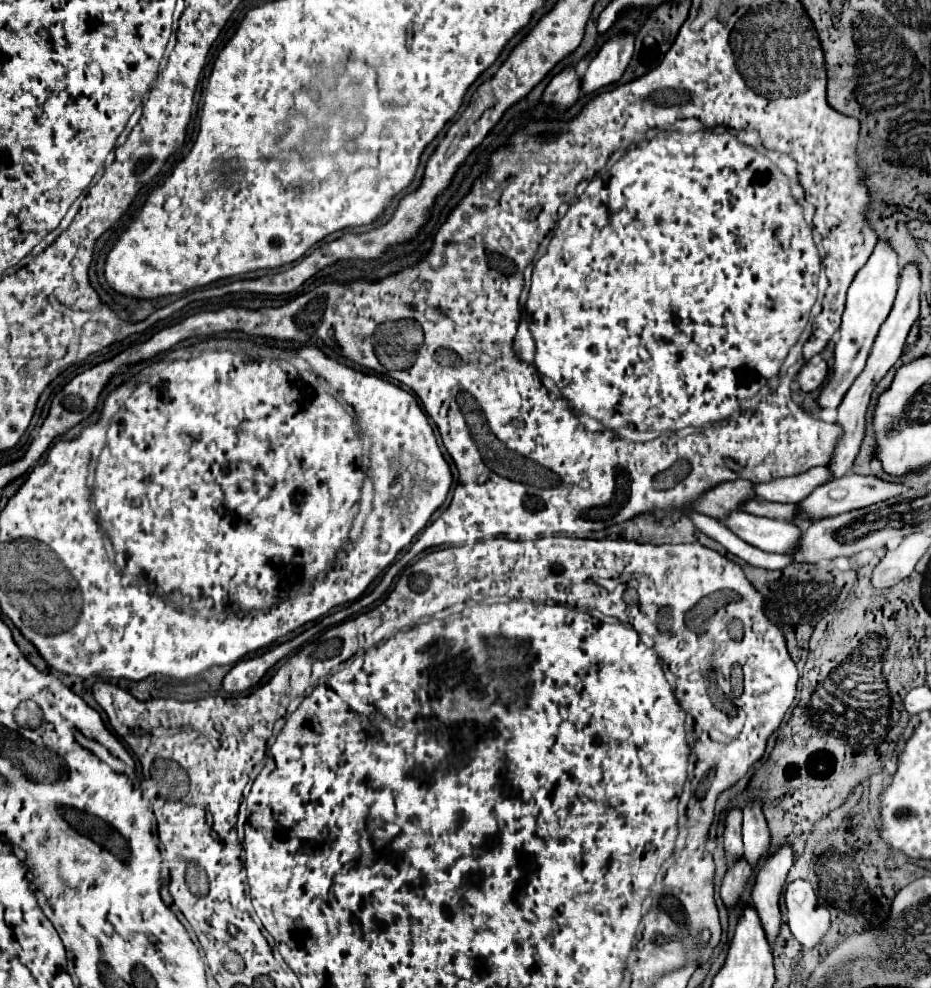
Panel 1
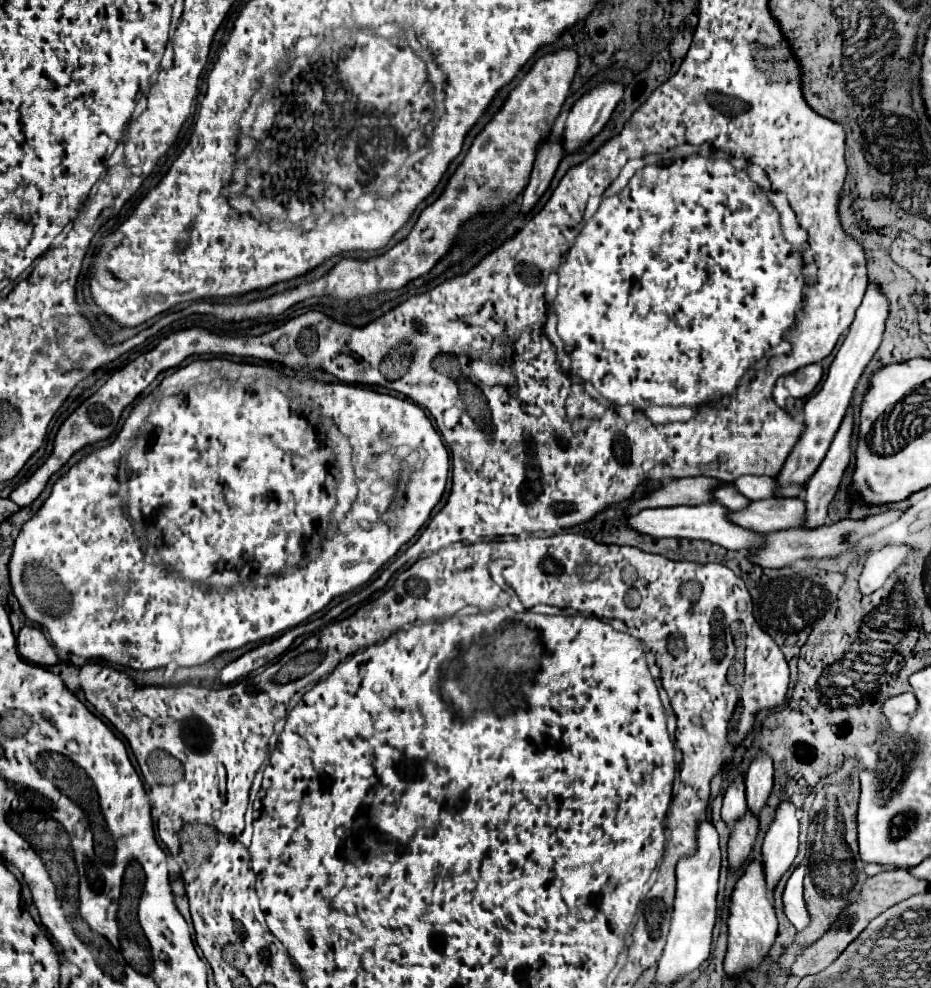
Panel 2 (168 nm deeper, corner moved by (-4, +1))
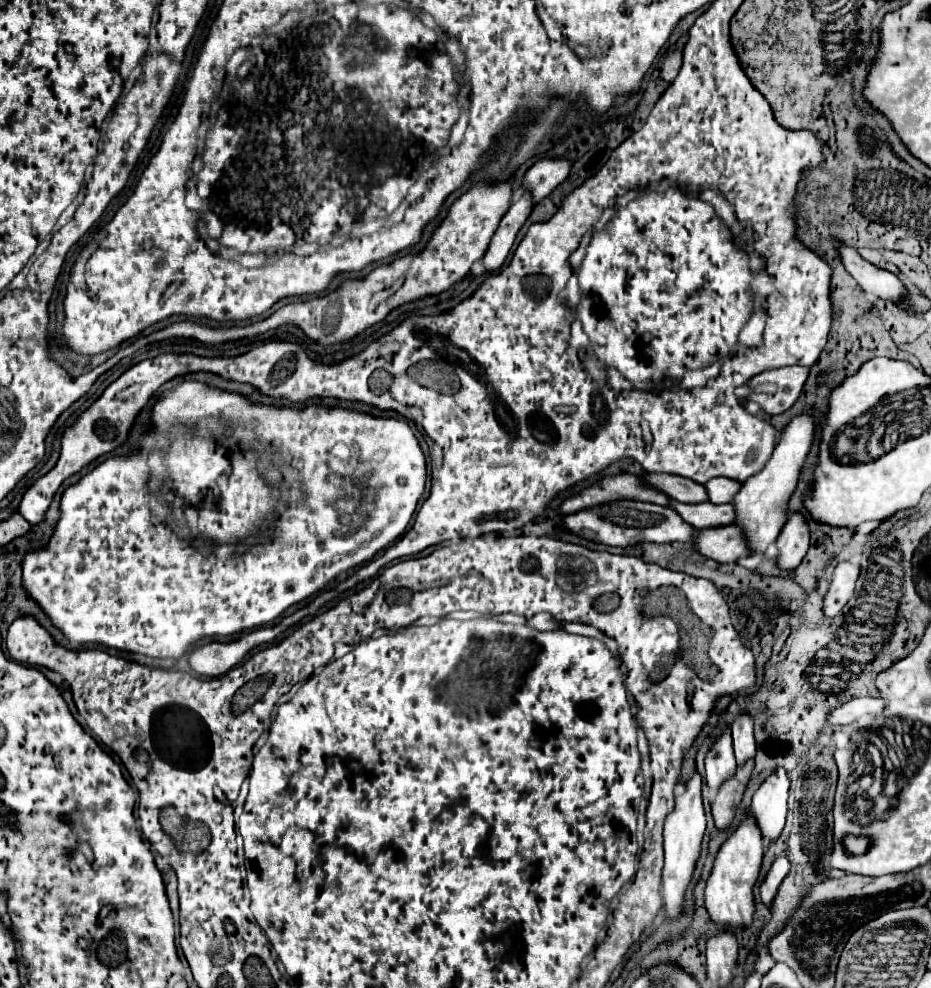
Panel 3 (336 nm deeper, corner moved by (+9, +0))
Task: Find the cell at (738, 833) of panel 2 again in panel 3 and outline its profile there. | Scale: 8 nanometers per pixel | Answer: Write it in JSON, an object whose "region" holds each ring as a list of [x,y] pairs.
{"region":[[[748,761],[744,767],[738,767],[736,775],[726,781],[722,785],[722,789],[716,795],[716,801],[712,805],[712,815],[714,815],[714,823],[716,829],[728,829],[734,821],[734,811],[742,801],[742,795],[746,791],[746,785],[750,781],[750,773],[752,773],[754,763]]]}

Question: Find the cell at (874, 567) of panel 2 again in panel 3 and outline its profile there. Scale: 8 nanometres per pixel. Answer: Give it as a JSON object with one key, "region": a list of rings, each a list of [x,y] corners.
{"region":[[[842,561],[836,565],[830,591],[824,599],[824,613],[828,617],[838,615],[842,611],[842,607],[854,597],[854,589],[856,589],[860,571],[862,571],[862,567],[852,561]]]}

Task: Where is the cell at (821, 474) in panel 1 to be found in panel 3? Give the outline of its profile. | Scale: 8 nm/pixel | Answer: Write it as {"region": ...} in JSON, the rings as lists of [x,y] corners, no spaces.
{"region":[[[718,477],[706,483],[706,491],[712,503],[732,503],[732,499],[736,497],[738,489],[742,483],[728,479],[728,477]]]}

